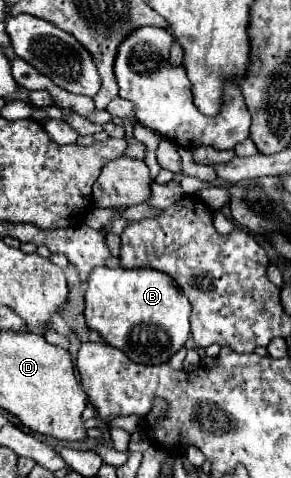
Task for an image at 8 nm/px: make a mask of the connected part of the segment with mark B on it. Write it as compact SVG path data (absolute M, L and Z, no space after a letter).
M97 267L89 277L89 287L85 291L85 325L99 331L99 335L113 347L125 351L125 355L143 365L167 363L173 353L177 353L189 339L189 313L191 305L181 295L179 287L169 279L169 275L155 269L109 269Z

